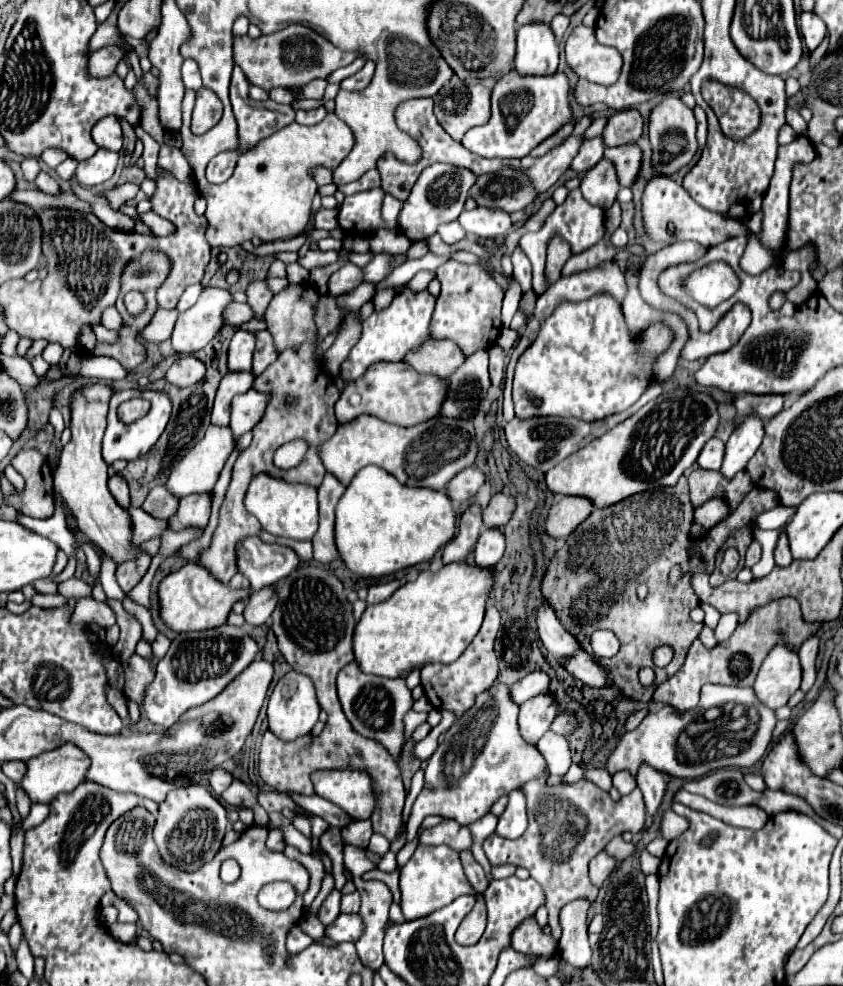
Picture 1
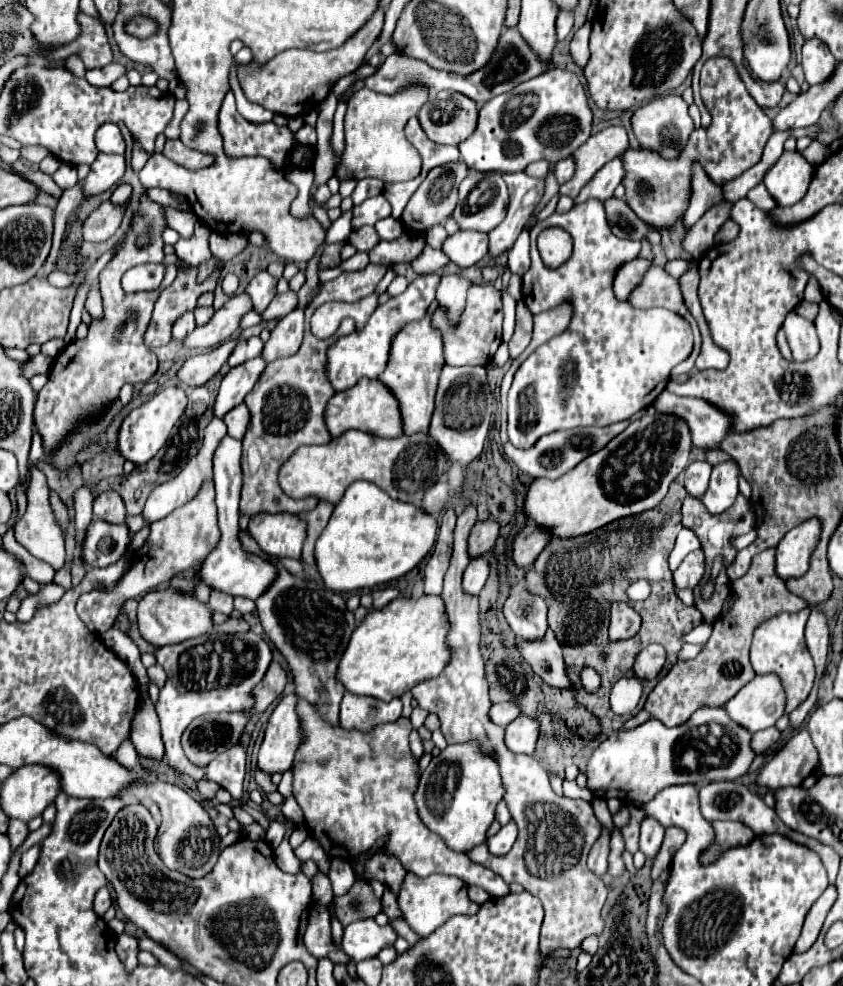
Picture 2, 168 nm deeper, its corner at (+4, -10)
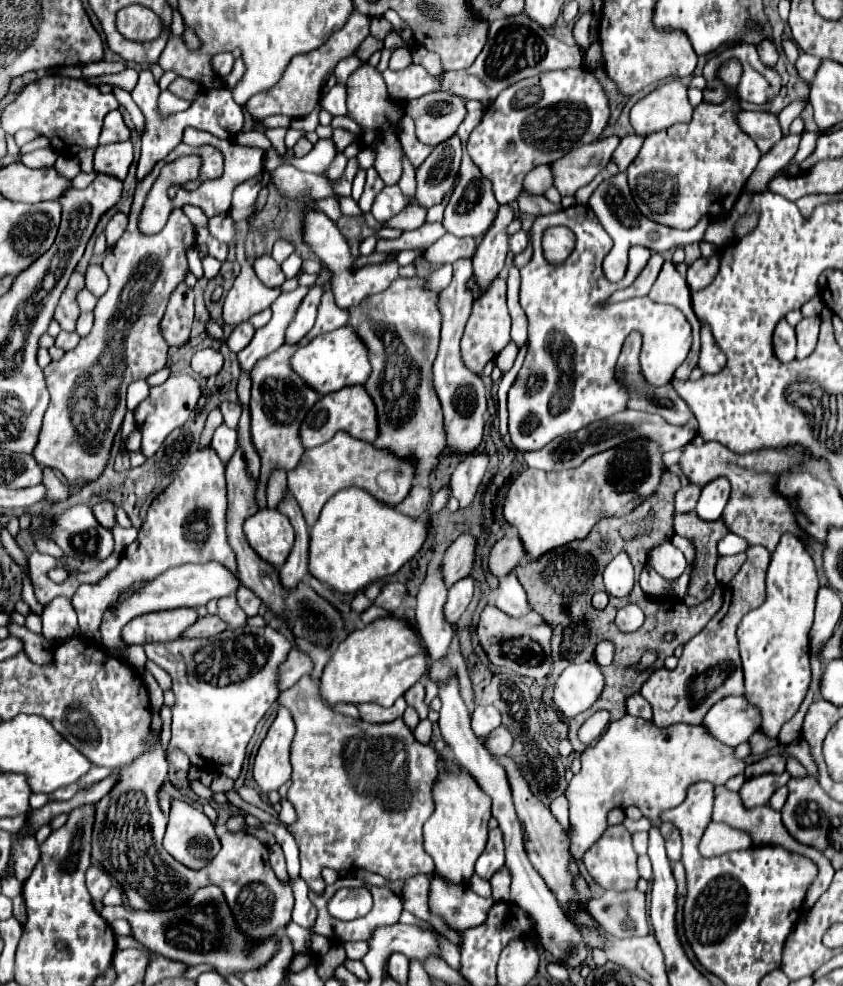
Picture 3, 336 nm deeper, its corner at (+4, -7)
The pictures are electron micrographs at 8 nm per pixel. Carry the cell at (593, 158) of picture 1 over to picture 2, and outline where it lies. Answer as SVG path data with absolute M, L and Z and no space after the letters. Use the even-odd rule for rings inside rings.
M566 158L566 160L556 162L554 172L556 172L556 180L558 180L558 184L568 182L568 180L574 176L574 160L572 160L572 158Z

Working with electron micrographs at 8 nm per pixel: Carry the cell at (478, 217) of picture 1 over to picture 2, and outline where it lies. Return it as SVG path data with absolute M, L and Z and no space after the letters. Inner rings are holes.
M460 230L454 236L446 238L446 244L442 244L442 252L458 268L470 268L488 254L488 236L482 232Z

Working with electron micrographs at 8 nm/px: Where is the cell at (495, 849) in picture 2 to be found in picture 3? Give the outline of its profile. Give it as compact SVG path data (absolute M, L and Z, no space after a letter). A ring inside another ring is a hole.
M492 829L488 833L488 843L484 853L476 861L476 873L482 879L490 879L504 865L504 835L500 829Z

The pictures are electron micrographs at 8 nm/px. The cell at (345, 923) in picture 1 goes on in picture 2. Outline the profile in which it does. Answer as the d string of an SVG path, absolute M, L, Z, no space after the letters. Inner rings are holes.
M368 918L346 926L342 948L350 958L360 962L362 958L378 956L380 950L384 950L386 946L394 946L396 938L398 934L390 924L378 926L376 920Z

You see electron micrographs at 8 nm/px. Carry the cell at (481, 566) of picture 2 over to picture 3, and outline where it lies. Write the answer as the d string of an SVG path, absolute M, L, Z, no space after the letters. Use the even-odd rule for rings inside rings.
M470 575L460 579L458 583L454 583L450 587L448 601L446 601L446 619L448 619L448 623L456 623L460 619L460 615L464 613L464 609L468 607L468 603L474 597L474 589L476 589L476 581Z

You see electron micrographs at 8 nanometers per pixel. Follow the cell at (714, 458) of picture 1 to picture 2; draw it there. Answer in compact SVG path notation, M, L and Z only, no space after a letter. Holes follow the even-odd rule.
M692 462L686 472L684 472L684 488L690 496L694 498L702 498L702 494L708 488L708 480L710 480L710 472L712 466L708 462Z

